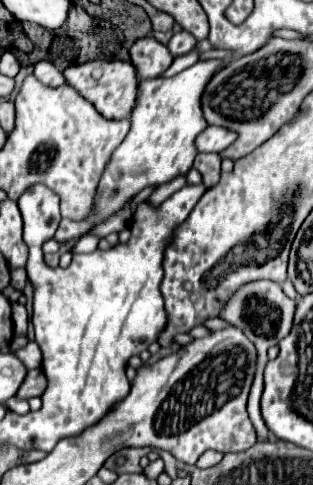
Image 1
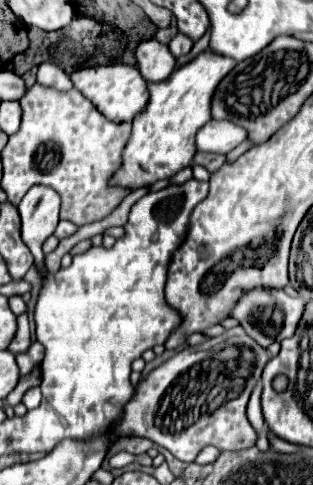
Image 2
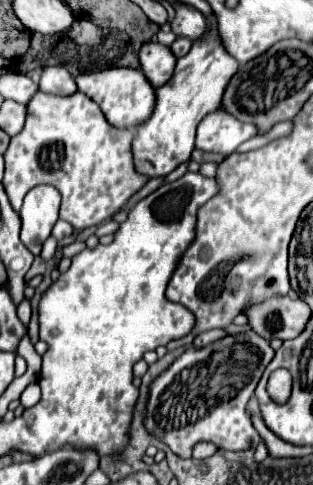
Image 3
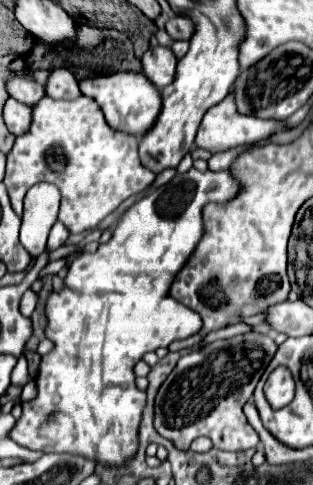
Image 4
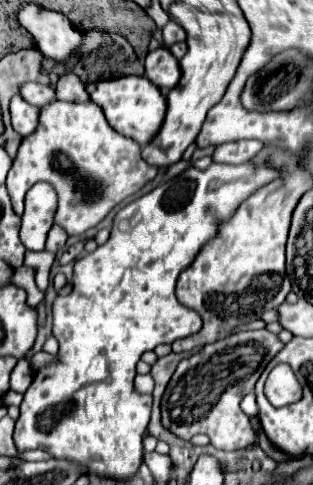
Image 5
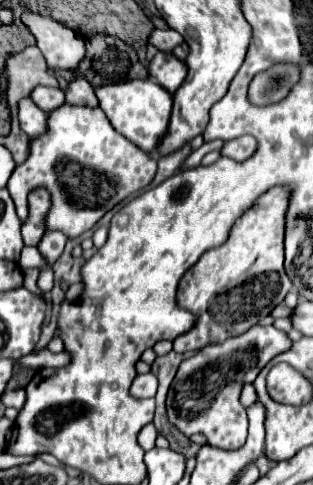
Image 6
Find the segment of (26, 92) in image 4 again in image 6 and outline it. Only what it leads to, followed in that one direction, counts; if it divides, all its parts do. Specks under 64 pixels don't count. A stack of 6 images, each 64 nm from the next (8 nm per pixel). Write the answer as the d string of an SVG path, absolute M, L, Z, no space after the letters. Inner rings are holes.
M38 86L32 92L32 100L44 110L44 112L54 112L56 108L66 104L66 94L62 88L48 88L48 86Z

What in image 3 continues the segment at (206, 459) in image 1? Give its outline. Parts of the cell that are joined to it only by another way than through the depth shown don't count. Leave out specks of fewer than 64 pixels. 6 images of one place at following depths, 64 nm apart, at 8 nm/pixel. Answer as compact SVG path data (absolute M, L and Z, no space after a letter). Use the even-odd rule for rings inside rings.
M198 442L198 444L194 446L194 450L192 450L192 458L202 460L202 458L212 456L214 452L216 452L216 446L214 446L212 442Z

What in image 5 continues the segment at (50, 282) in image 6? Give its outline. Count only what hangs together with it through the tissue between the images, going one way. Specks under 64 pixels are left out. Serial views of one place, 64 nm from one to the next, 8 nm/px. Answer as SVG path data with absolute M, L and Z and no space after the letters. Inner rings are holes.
M28 250L24 256L24 266L30 266L36 270L36 286L46 292L48 284L50 284L50 271L54 262L54 254L42 250L42 252L32 252Z

